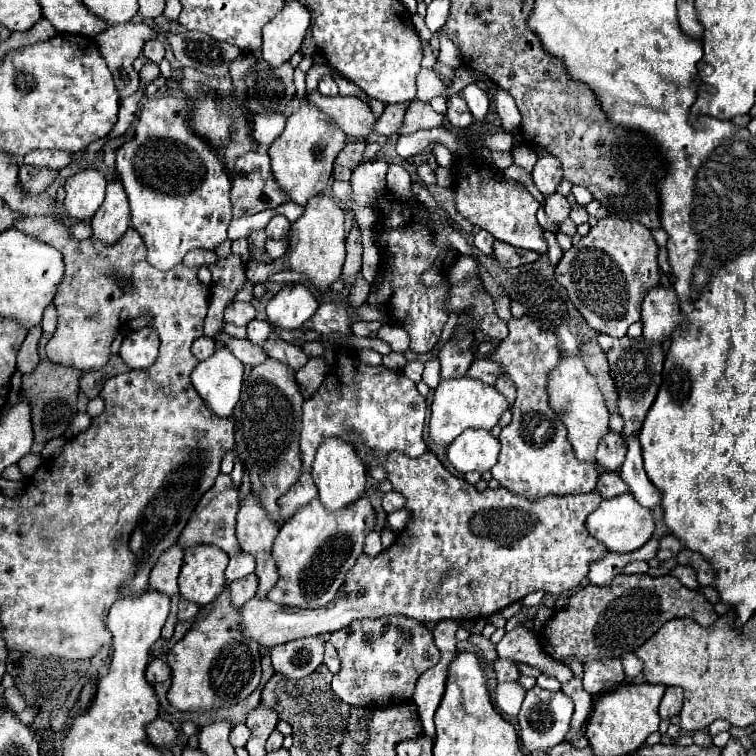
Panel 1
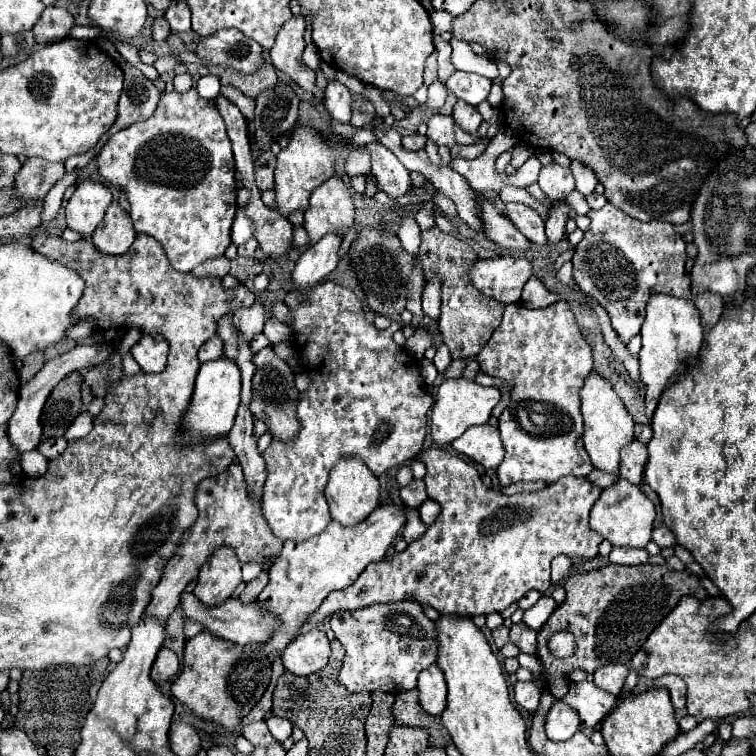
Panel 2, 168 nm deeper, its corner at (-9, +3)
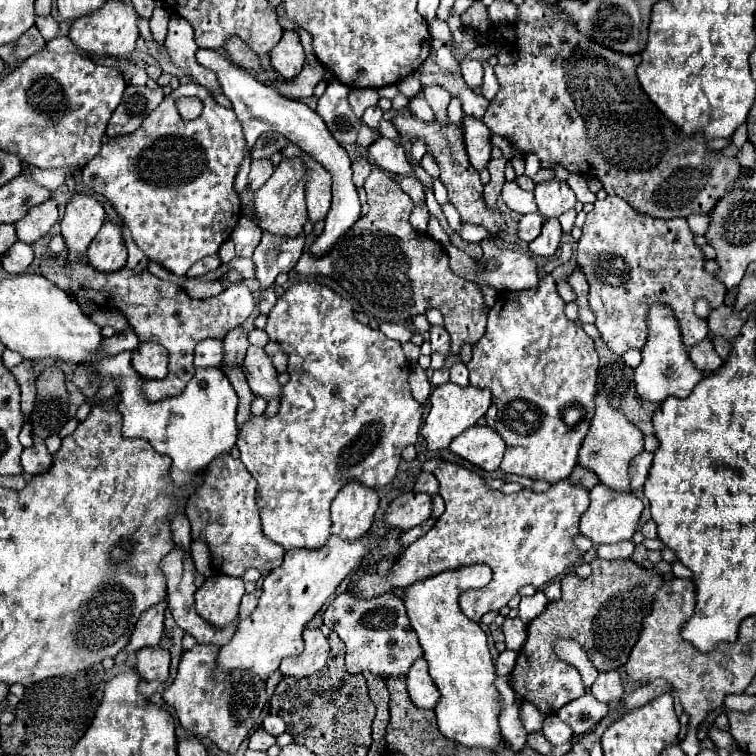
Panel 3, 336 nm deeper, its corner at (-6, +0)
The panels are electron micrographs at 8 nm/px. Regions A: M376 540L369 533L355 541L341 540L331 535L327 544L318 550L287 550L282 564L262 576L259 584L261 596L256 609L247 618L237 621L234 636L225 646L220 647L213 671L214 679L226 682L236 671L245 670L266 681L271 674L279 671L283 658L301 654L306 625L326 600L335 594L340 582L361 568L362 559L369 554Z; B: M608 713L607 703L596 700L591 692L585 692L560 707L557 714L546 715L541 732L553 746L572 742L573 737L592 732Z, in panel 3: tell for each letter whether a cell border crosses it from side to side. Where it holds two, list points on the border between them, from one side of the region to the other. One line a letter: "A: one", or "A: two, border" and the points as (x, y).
A: one
B: two, border (557, 714), (571, 729), (573, 736)

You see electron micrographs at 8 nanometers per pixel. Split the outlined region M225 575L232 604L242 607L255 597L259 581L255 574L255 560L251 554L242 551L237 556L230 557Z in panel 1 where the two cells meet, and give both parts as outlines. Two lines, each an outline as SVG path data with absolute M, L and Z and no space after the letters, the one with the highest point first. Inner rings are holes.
M243 551L237 556L230 557L225 570L227 582L241 580L253 573L255 573L255 560L251 557L251 554Z
M248 574L241 580L235 580L233 582L227 582L227 589L230 592L232 604L237 607L242 607L248 600L255 597L258 591L259 581L256 574Z

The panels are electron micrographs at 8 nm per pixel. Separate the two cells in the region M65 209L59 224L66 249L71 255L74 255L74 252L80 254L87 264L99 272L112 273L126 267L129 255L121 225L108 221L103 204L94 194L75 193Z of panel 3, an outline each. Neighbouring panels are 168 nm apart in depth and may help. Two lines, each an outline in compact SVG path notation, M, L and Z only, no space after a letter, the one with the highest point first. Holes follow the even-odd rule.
M75 193L65 209L59 224L66 249L84 257L107 219L106 211L92 193Z
M106 219L99 234L96 234L91 246L88 246L84 258L94 270L112 273L126 267L129 255L120 226Z

